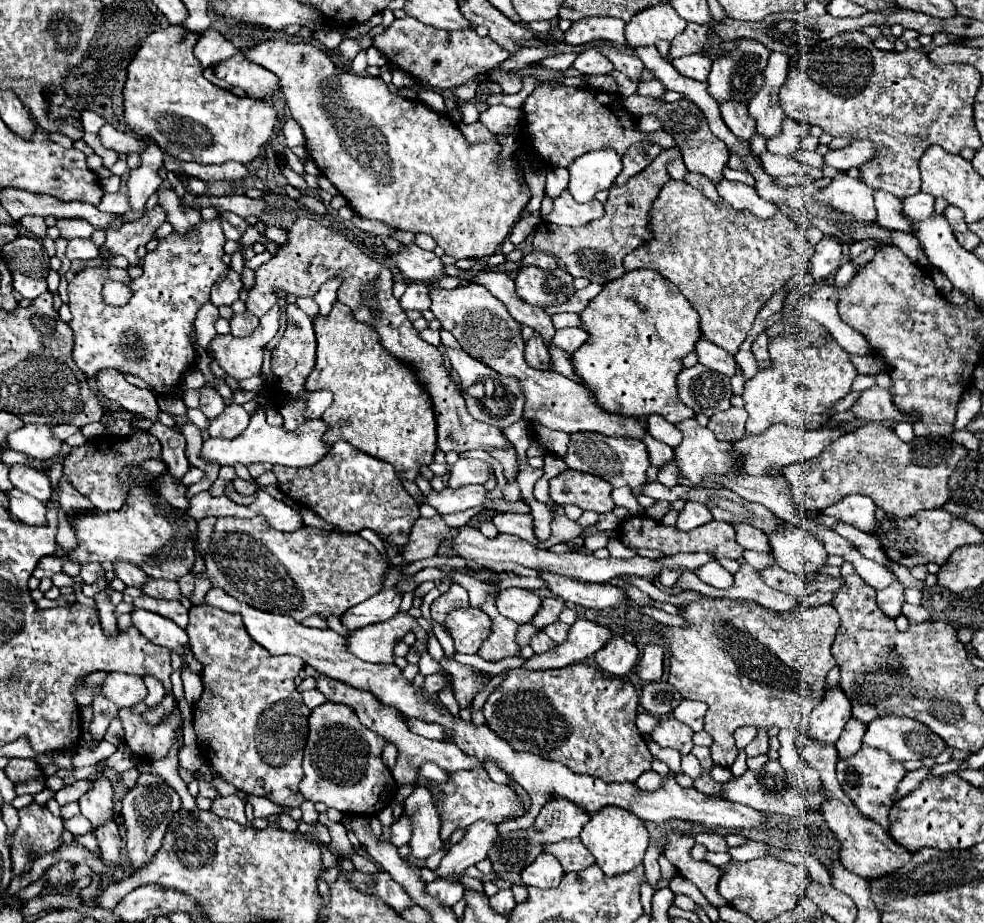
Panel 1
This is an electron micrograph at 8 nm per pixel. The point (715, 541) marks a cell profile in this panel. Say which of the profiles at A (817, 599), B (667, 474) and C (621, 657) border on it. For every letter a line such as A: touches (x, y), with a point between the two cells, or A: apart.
A: apart
B: apart
C: apart

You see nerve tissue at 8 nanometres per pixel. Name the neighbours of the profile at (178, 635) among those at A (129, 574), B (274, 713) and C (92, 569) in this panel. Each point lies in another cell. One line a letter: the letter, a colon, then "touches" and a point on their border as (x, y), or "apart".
A: apart
B: touches (191, 651)
C: apart

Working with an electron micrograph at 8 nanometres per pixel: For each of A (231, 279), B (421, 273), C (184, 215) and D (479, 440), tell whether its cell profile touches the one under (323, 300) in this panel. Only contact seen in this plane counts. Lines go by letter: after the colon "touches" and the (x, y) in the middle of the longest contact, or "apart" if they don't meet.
A: apart
B: apart
C: apart
D: touches (327, 281)

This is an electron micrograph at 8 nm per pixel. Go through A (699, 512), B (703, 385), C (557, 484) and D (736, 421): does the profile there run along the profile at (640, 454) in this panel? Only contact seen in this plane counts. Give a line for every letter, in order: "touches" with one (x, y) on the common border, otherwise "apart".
A: apart
B: apart
C: touches (593, 474)
D: apart

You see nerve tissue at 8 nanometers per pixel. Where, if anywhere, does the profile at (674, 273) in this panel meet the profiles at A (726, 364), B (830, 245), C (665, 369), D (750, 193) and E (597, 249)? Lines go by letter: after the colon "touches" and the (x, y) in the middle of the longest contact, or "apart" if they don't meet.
A: touches (717, 345)
B: touches (809, 261)
C: touches (677, 288)
D: touches (749, 212)
E: touches (649, 228)

